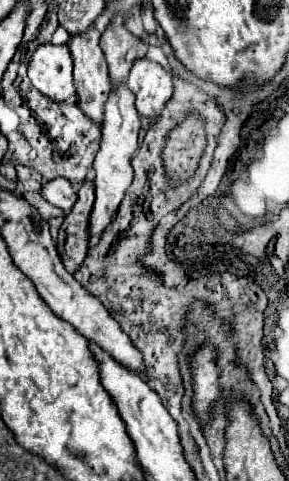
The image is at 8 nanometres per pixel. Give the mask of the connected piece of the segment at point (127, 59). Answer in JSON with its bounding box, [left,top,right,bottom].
[101,23,147,91]

